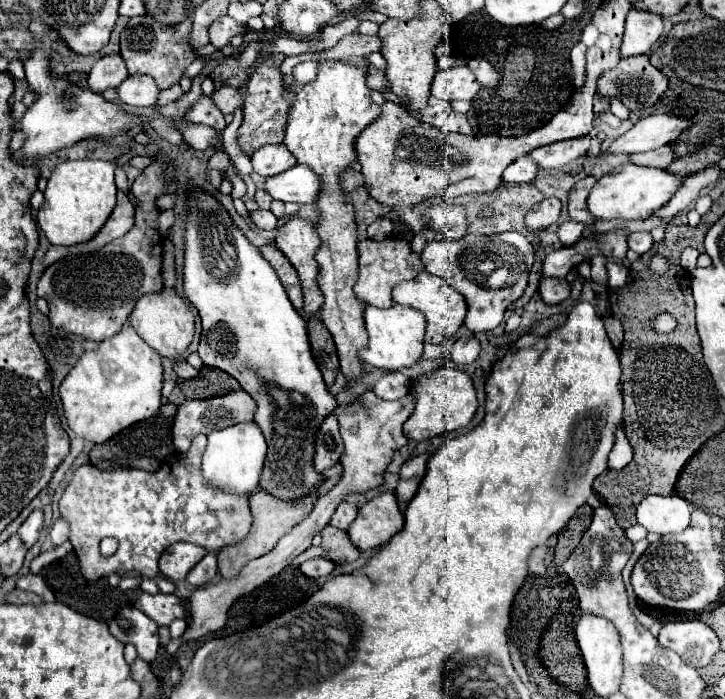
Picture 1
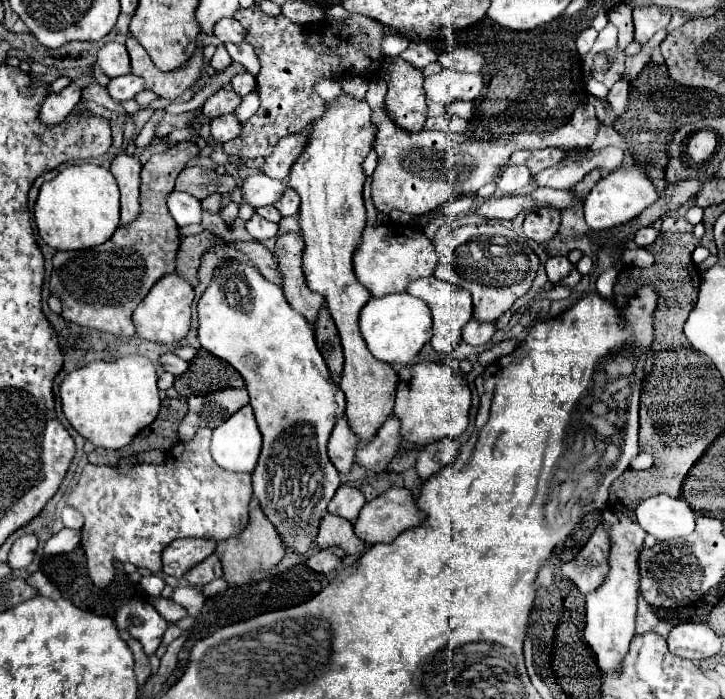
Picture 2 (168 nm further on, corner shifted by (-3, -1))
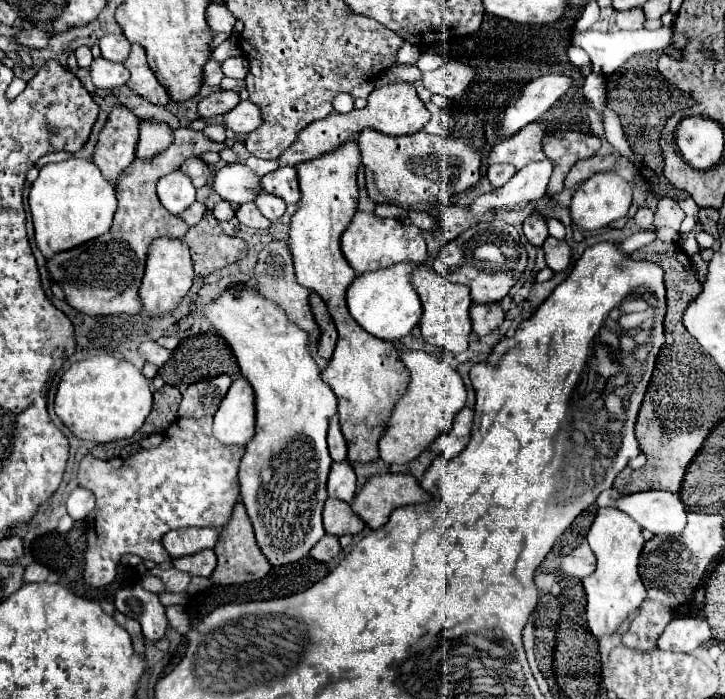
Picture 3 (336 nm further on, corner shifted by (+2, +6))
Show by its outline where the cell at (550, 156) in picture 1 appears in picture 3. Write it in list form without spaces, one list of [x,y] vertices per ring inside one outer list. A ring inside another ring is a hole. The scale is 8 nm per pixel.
[[[532,122],[532,124],[524,126],[518,134],[502,140],[490,152],[488,164],[506,162],[506,164],[512,164],[514,168],[522,168],[530,162],[538,162],[538,160],[546,158],[542,154],[542,146],[540,146],[542,136],[544,136],[544,130],[542,130],[540,122]]]

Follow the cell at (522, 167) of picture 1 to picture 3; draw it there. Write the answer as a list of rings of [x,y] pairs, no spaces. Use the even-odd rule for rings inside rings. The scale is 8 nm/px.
[[[492,164],[486,170],[486,176],[488,176],[488,180],[494,188],[506,184],[514,174],[516,174],[516,168],[510,166],[510,164]]]

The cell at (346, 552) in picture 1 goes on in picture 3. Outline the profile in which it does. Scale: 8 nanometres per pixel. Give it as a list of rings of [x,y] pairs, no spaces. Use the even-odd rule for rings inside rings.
[[[328,498],[324,504],[324,528],[326,528],[326,534],[354,536],[362,532],[364,522],[354,514],[350,504],[336,498]]]

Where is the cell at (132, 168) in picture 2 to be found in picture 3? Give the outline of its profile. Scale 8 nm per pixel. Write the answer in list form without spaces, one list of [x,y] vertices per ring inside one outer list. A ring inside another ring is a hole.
[[[114,106],[104,128],[100,130],[94,164],[100,168],[108,182],[116,178],[134,160],[134,150],[138,142],[138,118],[126,106]]]

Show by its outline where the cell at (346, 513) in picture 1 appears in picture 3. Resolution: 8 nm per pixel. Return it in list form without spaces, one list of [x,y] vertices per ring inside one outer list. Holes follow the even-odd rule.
[[[334,462],[328,476],[328,496],[352,502],[356,494],[356,474],[348,462]]]

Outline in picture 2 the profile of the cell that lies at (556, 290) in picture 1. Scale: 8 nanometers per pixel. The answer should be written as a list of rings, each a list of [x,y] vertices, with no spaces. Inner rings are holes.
[[[551,257],[547,263],[545,263],[545,271],[547,271],[547,277],[553,285],[557,285],[569,271],[571,271],[571,263],[567,257]]]

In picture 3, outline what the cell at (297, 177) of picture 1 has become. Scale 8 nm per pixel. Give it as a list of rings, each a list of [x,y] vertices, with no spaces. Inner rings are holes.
[[[228,164],[220,168],[212,180],[212,190],[226,202],[252,202],[260,178],[242,164]]]

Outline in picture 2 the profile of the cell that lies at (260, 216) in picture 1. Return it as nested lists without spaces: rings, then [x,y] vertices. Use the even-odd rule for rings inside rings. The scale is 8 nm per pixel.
[[[257,213],[247,221],[247,231],[249,231],[249,233],[253,235],[253,239],[257,239],[257,241],[275,237],[275,235],[277,235],[277,229],[279,229],[277,223],[271,223],[271,221],[263,219],[263,217],[257,215]]]

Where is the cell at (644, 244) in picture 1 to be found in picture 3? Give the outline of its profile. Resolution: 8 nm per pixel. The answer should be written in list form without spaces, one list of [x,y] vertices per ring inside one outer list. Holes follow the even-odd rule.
[[[638,208],[638,212],[634,214],[634,220],[636,220],[636,224],[642,228],[642,230],[646,230],[646,228],[650,228],[652,226],[652,210],[650,208]]]

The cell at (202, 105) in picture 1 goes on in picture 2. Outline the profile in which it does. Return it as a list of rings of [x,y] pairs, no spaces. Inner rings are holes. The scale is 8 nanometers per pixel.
[[[231,113],[231,115],[219,115],[211,119],[211,137],[215,143],[225,143],[235,139],[241,133],[241,121]]]

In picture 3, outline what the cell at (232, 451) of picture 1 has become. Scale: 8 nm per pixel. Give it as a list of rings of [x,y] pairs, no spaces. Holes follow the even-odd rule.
[[[238,376],[214,414],[214,436],[222,444],[240,444],[254,436],[254,388]]]

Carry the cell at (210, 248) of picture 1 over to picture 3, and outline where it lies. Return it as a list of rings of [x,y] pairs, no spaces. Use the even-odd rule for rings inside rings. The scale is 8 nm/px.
[[[236,286],[212,304],[206,306],[206,318],[214,324],[216,332],[230,344],[240,374],[252,384],[256,392],[256,434],[246,444],[240,462],[240,500],[246,506],[254,526],[256,542],[272,566],[284,566],[306,558],[312,546],[326,534],[322,526],[322,508],[326,502],[326,480],[332,458],[326,446],[328,422],[336,414],[336,396],[320,378],[320,368],[308,350],[308,334],[294,326],[284,310],[274,302],[264,300],[256,290]]]

